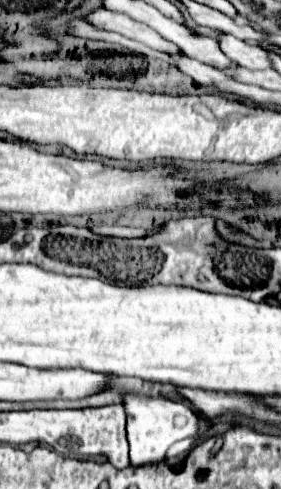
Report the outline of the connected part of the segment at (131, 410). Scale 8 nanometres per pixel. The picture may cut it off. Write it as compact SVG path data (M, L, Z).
M126 393L126 395L122 395L122 405L124 405L126 417L128 417L126 431L128 431L132 465L162 461L172 443L186 439L186 437L194 437L198 431L198 417L188 403L148 397L142 393Z

